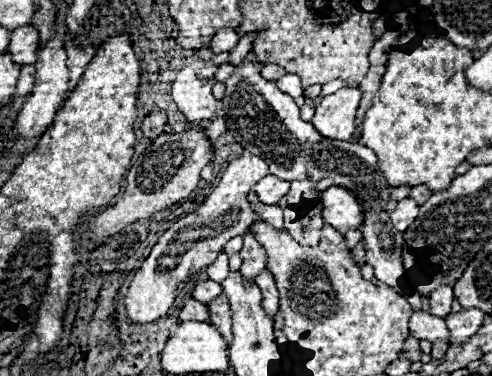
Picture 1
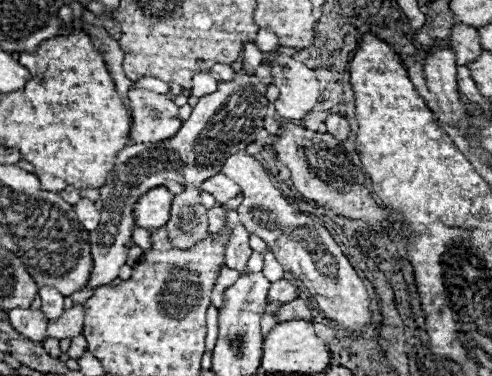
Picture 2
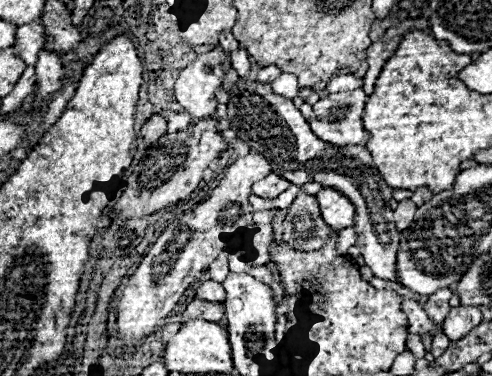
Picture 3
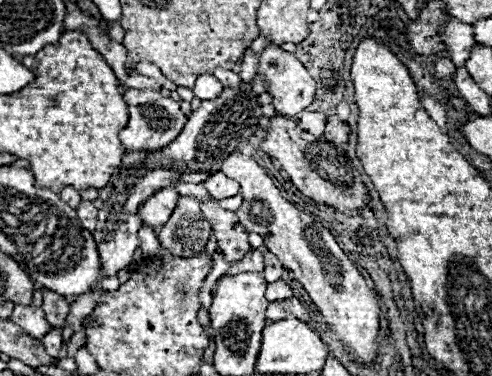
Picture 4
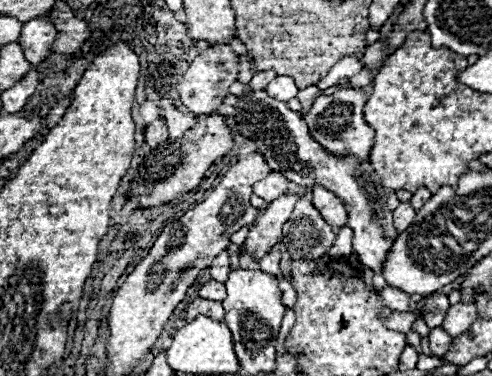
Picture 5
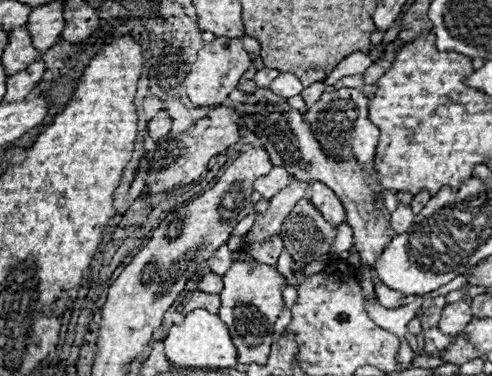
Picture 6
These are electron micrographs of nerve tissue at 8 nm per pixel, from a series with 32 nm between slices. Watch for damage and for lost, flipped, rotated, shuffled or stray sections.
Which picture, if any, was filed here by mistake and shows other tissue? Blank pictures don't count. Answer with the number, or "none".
none

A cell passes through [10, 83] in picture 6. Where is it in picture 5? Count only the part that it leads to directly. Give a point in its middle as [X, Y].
[13, 101]

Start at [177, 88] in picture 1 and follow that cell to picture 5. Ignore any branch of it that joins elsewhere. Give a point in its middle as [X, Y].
[209, 80]

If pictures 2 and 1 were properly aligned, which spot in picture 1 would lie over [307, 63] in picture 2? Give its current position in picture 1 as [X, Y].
[184, 63]

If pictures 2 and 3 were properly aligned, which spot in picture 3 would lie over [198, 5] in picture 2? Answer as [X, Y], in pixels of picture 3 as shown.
[293, 5]

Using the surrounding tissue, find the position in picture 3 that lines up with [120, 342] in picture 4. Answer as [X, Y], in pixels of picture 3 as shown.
[371, 342]

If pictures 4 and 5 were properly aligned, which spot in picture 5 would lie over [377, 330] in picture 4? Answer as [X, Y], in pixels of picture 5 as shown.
[114, 330]

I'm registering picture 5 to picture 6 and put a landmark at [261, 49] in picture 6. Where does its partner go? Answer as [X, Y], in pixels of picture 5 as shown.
[256, 54]

